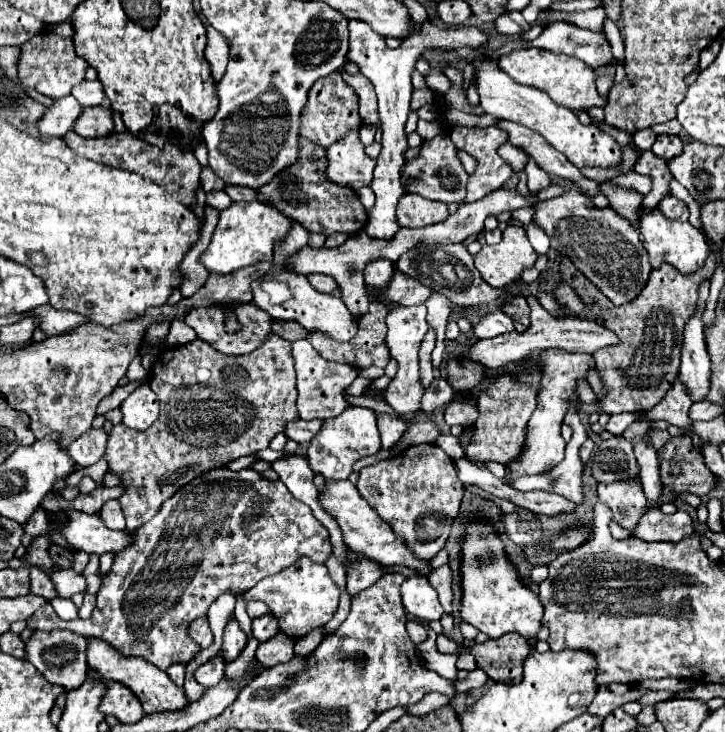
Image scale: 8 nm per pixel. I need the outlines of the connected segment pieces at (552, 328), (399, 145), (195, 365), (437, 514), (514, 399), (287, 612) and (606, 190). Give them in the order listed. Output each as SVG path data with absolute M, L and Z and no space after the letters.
M528 294L524 296L528 300L528 306L530 306L530 328L526 332L518 333L513 331L506 334L500 334L496 338L490 338L490 340L478 340L472 348L472 360L474 362L480 362L484 366L488 366L488 370L496 372L500 368L504 368L506 364L510 362L518 362L534 352L542 352L542 350L548 350L548 348L558 348L558 350L584 350L588 354L600 350L600 348L606 348L606 346L612 346L612 344L618 344L620 340L610 332L606 330L604 326L592 322L592 320L582 320L582 318L556 318L552 314L546 312L546 308L538 302L538 298L534 294Z
M350 20L350 50L348 58L350 62L360 66L360 72L374 84L378 94L378 112L380 112L380 128L382 128L382 152L378 156L378 166L374 170L374 180L370 188L376 194L376 206L368 214L368 224L364 232L372 238L392 238L396 230L400 228L396 222L396 204L398 198L404 194L400 184L400 170L404 166L404 152L408 150L406 144L406 132L404 124L410 110L410 96L412 96L412 84L410 76L416 70L416 62L420 58L420 52L424 46L440 46L440 48L456 48L456 46L474 46L482 48L486 42L486 34L482 34L476 26L464 26L464 28L438 28L430 22L417 25L416 32L407 38L394 50L386 44L386 38L376 34L366 22Z
M268 334L260 350L252 350L252 354L244 356L220 354L200 338L176 350L164 350L150 370L150 386L160 400L158 420L144 432L126 428L124 424L112 426L104 450L108 472L116 474L124 486L124 494L118 502L124 512L128 532L134 532L138 526L148 522L152 514L158 512L160 504L192 478L198 478L212 468L228 466L240 456L250 456L268 448L270 440L282 432L288 422L300 418L296 414L298 390L290 342L276 334Z
M436 444L410 446L400 456L390 456L362 468L356 488L378 516L392 524L392 532L404 538L404 546L408 546L416 558L424 560L432 560L444 548L464 494L454 462Z
M508 374L498 378L488 390L480 392L480 396L478 396L480 416L478 416L478 420L474 424L476 430L472 434L472 440L464 448L464 456L470 458L470 460L478 460L478 462L496 460L496 462L506 466L522 450L524 436L526 436L526 424L530 420L530 414L536 408L536 390L528 388L524 384L512 382L506 376Z
M300 558L294 566L288 566L288 570L282 570L272 578L264 578L252 590L244 592L244 602L266 602L272 614L278 618L279 630L292 638L300 638L332 620L334 612L338 610L338 596L338 586L332 582L328 568L324 564L314 564L308 558Z
M610 180L600 182L600 192L610 200L610 206L612 210L616 210L616 214L632 222L632 226L638 226L642 214L642 200L644 200L640 192L630 190L626 186L616 186Z

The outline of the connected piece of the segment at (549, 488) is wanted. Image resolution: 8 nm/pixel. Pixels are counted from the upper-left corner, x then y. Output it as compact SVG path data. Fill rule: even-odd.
M574 408L568 410L568 414L564 416L564 424L568 424L574 430L572 440L566 444L566 458L544 474L524 476L524 478L508 478L514 488L524 490L524 492L546 490L546 492L560 494L560 496L568 498L570 502L580 502L584 498L582 480L580 480L582 462L580 462L578 450L580 450L582 442L588 438L588 432L586 432L584 424L580 422L578 412Z

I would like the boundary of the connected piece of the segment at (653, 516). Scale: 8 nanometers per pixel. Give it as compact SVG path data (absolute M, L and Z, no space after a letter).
M656 508L656 510L648 510L648 514L640 518L634 536L646 542L680 542L694 532L696 532L694 522L688 516L688 512L678 510L666 516Z

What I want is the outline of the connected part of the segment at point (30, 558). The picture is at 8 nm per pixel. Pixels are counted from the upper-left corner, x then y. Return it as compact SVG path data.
M38 536L34 538L34 542L28 546L28 554L24 556L24 560L28 564L38 564L44 572L48 568L54 568L52 560L48 558L48 546L50 546L50 540L46 536Z

